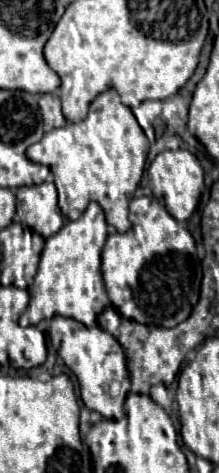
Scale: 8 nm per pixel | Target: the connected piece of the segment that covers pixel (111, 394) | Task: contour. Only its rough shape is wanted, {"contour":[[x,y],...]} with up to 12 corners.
{"contour":[[62,316],[48,336],[80,399],[120,419],[130,377],[120,343]]}

